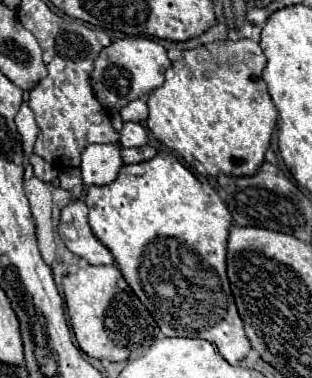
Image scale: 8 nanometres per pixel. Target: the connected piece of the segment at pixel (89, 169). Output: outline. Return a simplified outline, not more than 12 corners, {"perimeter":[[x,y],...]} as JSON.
{"perimeter":[[117,144],[81,154],[85,186],[115,182],[123,166]]}

